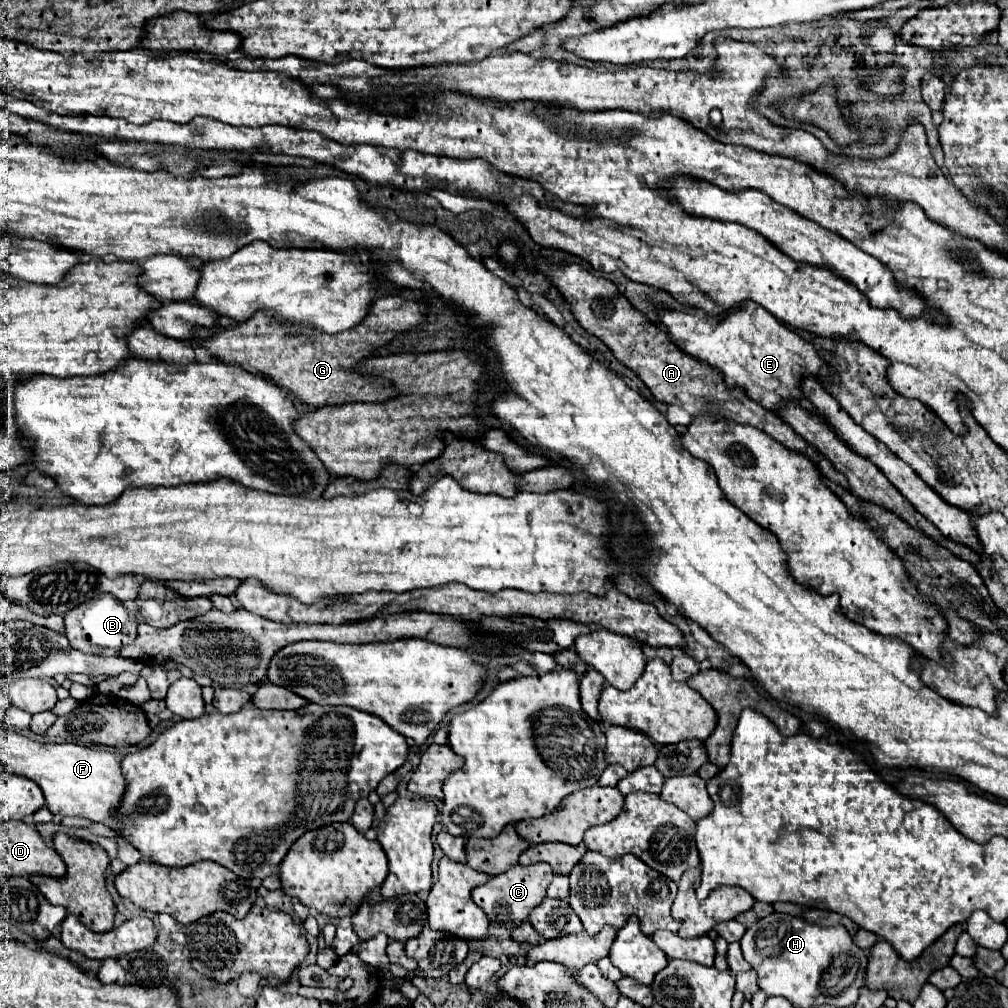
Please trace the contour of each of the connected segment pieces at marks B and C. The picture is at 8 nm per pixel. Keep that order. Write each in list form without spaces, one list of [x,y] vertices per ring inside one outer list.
[[[97,596],[85,604],[79,604],[79,608],[73,608],[65,614],[65,636],[71,644],[71,648],[81,650],[85,654],[103,654],[103,656],[117,656],[119,650],[127,644],[133,644],[137,638],[137,618],[131,614],[121,600],[115,600],[115,596]]]
[[[543,862],[531,864],[531,866],[517,864],[515,868],[509,868],[509,872],[491,876],[487,884],[473,888],[473,900],[487,914],[491,924],[499,924],[499,926],[511,930],[511,928],[523,924],[527,920],[529,912],[545,900],[551,880],[553,880],[553,870],[549,864],[543,864]]]

